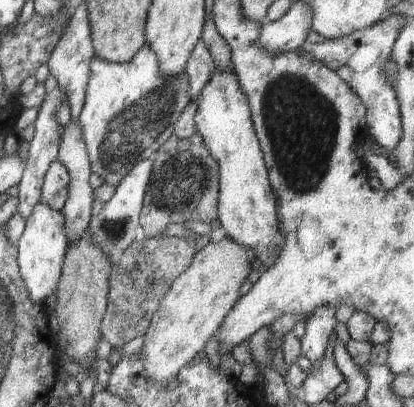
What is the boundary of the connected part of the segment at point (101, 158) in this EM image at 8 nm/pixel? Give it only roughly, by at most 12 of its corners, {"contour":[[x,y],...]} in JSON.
{"contour":[[147,44],[93,54],[78,122],[92,172],[117,186],[192,101]]}

